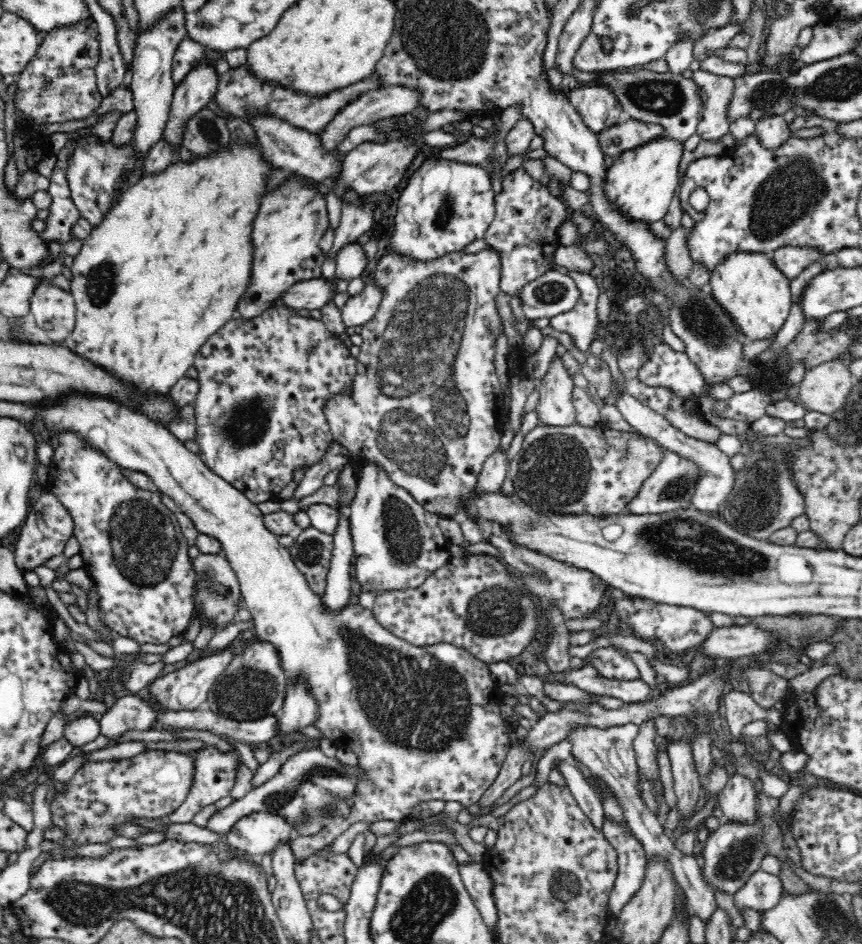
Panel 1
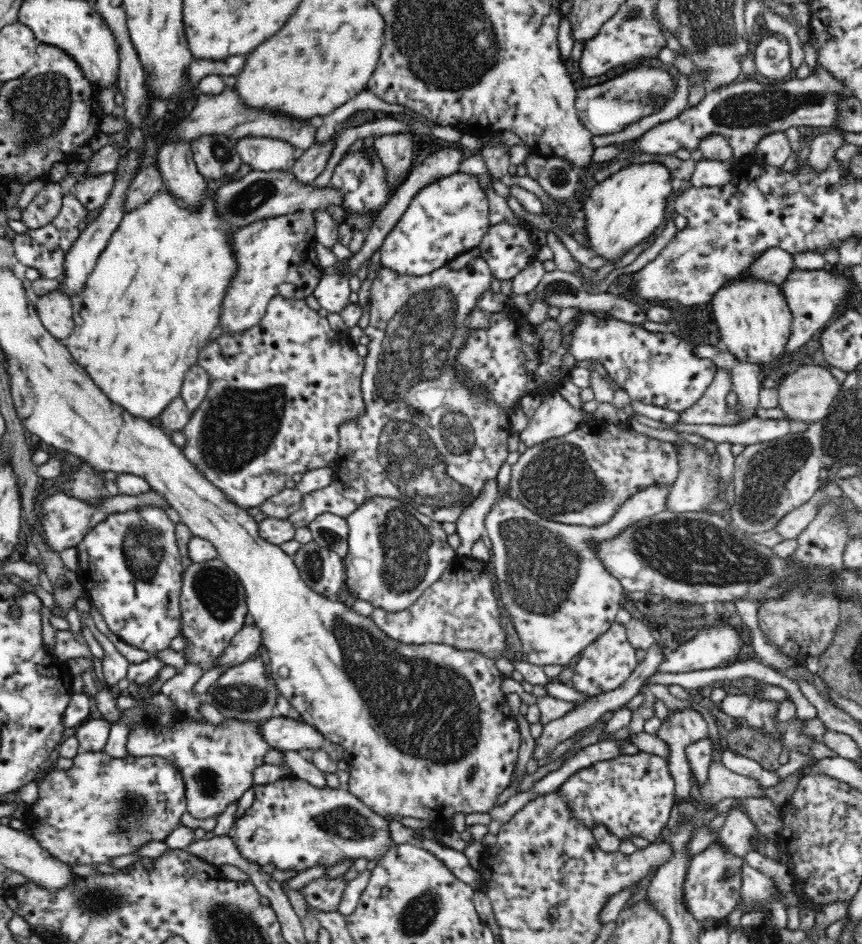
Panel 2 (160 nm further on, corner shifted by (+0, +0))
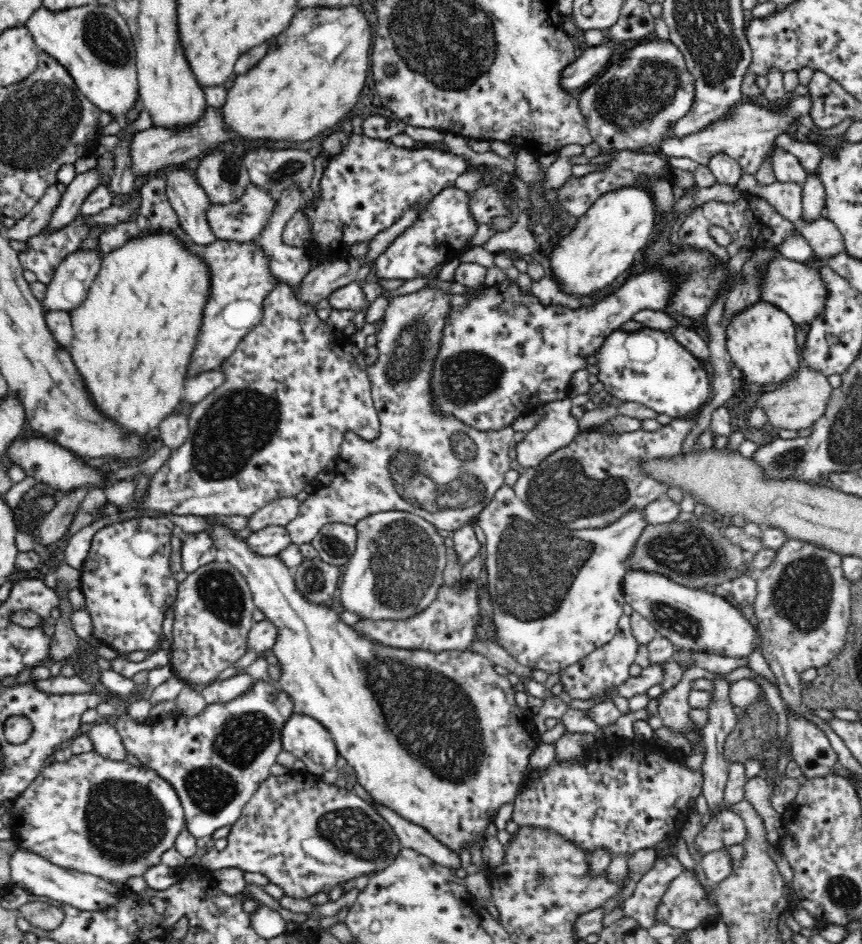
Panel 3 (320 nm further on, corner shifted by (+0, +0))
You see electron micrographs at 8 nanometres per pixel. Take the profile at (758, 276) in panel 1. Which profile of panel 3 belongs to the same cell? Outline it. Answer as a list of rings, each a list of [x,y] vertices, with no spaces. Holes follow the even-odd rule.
[[[758,301],[730,321],[725,330],[726,348],[734,361],[733,365],[741,373],[742,381],[762,386],[782,385],[797,372],[800,357],[796,349],[798,344],[794,323],[784,311],[764,301]]]

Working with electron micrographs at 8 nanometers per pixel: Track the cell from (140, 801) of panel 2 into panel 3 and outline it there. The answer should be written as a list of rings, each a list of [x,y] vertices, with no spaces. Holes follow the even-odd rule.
[[[97,751],[85,754],[73,755],[67,762],[57,762],[52,760],[49,764],[40,770],[38,777],[31,782],[26,790],[20,796],[12,800],[12,806],[8,809],[11,815],[9,828],[12,839],[18,847],[39,854],[40,857],[50,861],[53,865],[65,869],[76,870],[81,873],[93,874],[104,880],[123,885],[133,876],[143,876],[144,873],[152,866],[160,864],[161,856],[175,846],[178,835],[185,829],[184,809],[180,803],[180,797],[172,789],[172,785],[162,779],[154,770],[138,768],[128,762],[116,762],[102,757]]]

